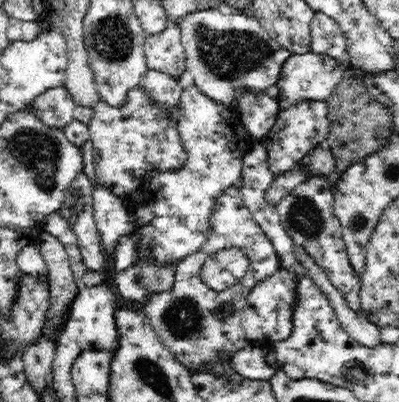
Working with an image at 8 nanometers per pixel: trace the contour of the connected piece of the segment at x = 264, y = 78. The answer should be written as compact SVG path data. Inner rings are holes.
M212 7L188 13L176 21L180 27L181 43L185 50L185 70L191 72L194 84L201 91L238 111L237 100L242 91L275 91L274 84L278 82L280 68L290 58L292 51L282 47L272 39L262 25L254 18L242 13L223 14L219 8Z

